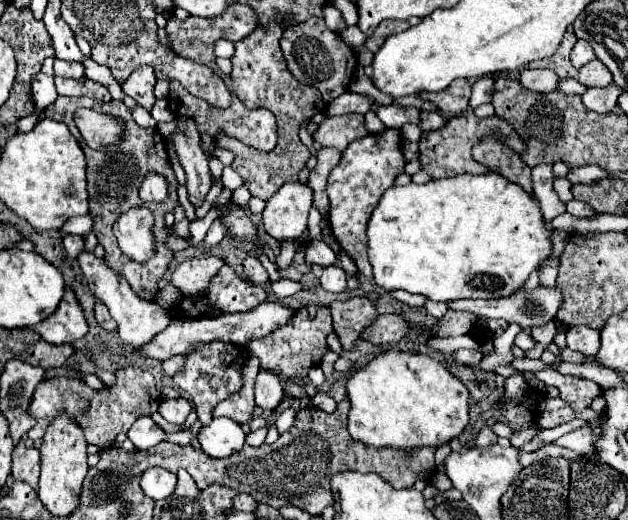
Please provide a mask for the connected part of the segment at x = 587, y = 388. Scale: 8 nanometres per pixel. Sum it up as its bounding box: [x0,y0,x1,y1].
[535,369,601,413]

